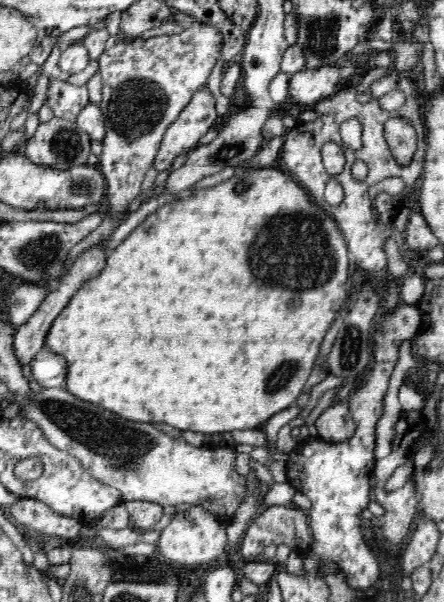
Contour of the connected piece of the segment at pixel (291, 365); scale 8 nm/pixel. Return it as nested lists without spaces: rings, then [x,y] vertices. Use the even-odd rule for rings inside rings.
[[[271,166],[246,168],[220,184],[157,208],[110,252],[100,275],[86,282],[54,320],[45,345],[68,360],[65,384],[68,393],[134,422],[162,422],[181,431],[192,430],[214,437],[228,436],[232,430],[263,426],[273,414],[288,409],[297,401],[312,374],[312,364],[320,352],[324,334],[347,298],[350,255],[338,224],[292,177]]]

